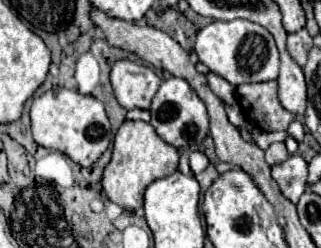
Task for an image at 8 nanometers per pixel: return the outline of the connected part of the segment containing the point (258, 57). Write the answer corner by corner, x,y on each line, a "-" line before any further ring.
216,20
198,32
194,50
202,64
206,64
212,72
220,74
232,86
268,82
268,80
278,78
278,62
280,60
278,60
278,50
276,50
274,38
264,26
260,26
256,22

